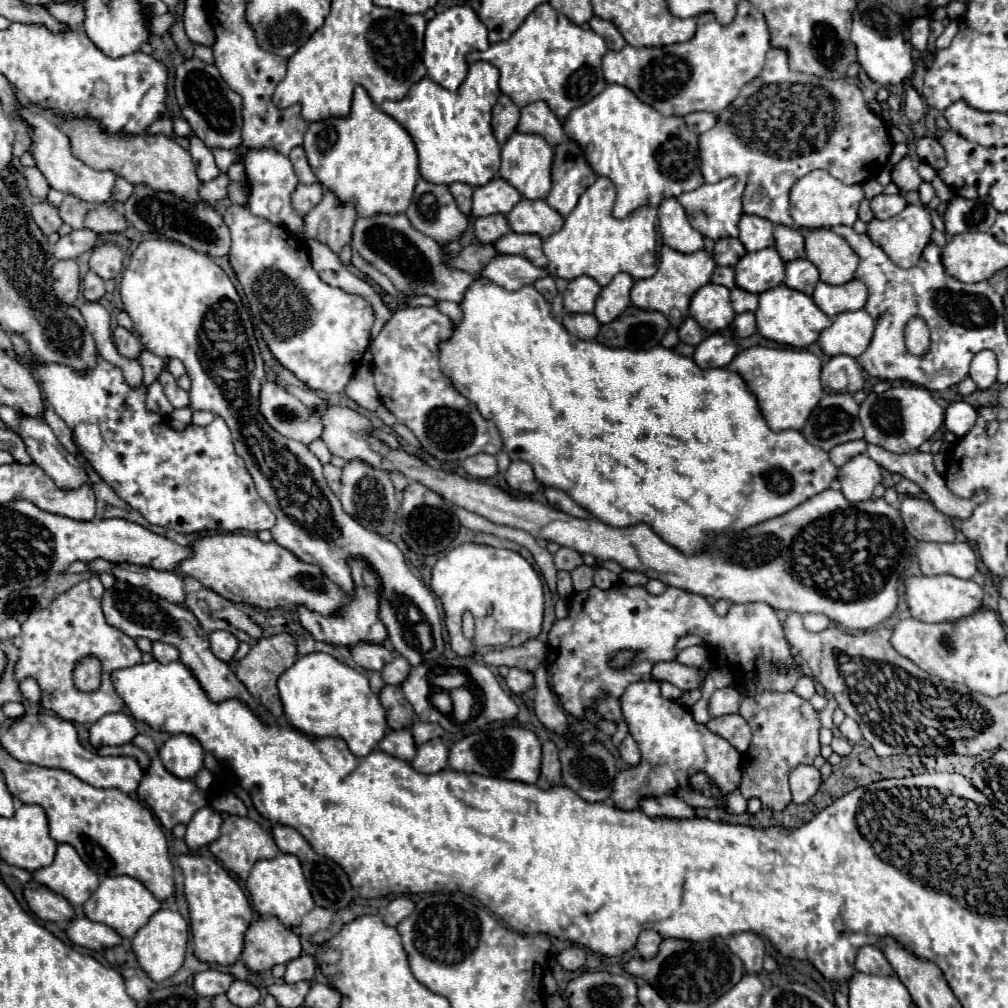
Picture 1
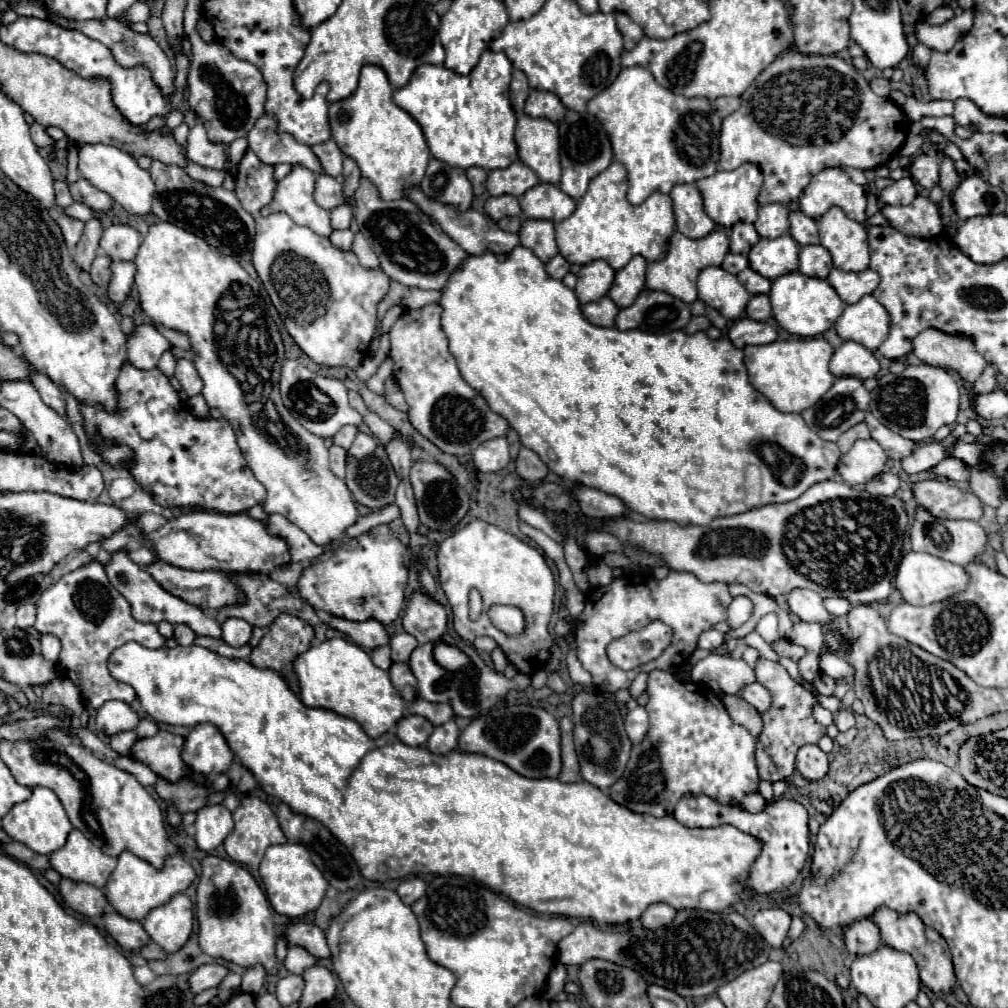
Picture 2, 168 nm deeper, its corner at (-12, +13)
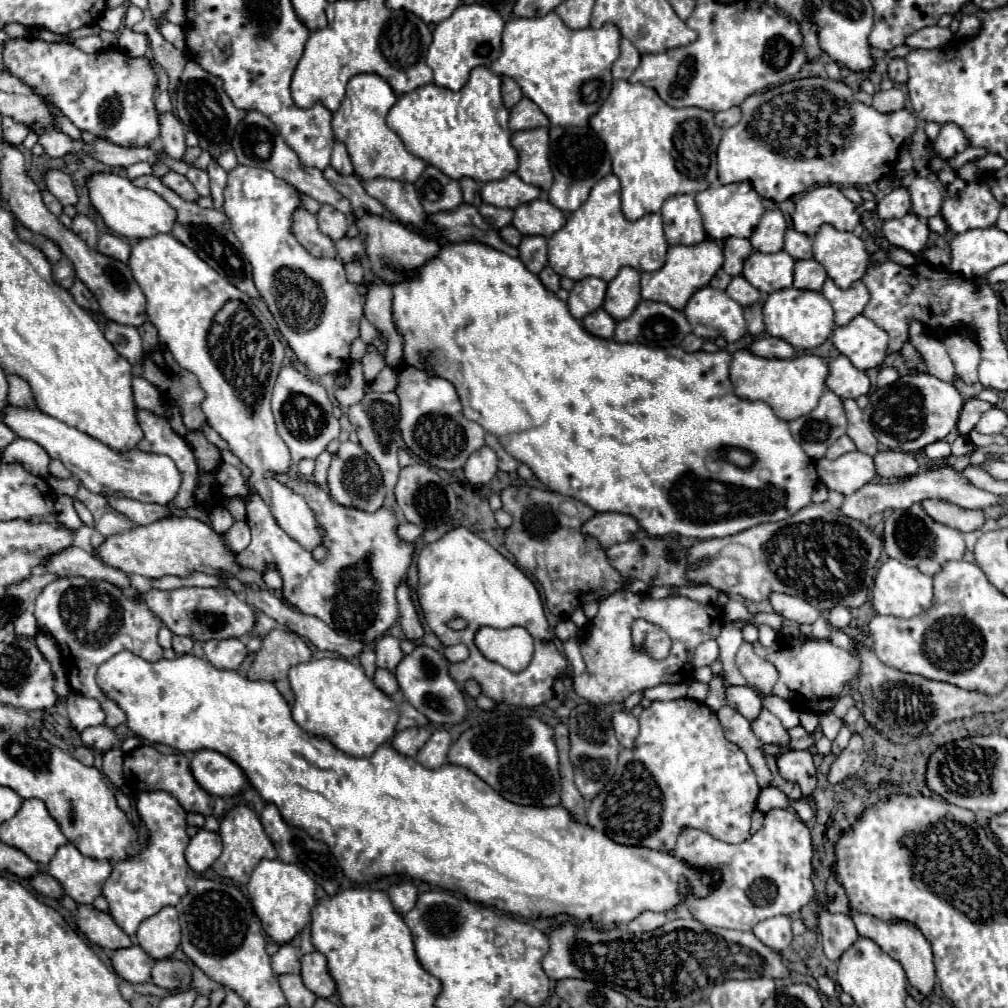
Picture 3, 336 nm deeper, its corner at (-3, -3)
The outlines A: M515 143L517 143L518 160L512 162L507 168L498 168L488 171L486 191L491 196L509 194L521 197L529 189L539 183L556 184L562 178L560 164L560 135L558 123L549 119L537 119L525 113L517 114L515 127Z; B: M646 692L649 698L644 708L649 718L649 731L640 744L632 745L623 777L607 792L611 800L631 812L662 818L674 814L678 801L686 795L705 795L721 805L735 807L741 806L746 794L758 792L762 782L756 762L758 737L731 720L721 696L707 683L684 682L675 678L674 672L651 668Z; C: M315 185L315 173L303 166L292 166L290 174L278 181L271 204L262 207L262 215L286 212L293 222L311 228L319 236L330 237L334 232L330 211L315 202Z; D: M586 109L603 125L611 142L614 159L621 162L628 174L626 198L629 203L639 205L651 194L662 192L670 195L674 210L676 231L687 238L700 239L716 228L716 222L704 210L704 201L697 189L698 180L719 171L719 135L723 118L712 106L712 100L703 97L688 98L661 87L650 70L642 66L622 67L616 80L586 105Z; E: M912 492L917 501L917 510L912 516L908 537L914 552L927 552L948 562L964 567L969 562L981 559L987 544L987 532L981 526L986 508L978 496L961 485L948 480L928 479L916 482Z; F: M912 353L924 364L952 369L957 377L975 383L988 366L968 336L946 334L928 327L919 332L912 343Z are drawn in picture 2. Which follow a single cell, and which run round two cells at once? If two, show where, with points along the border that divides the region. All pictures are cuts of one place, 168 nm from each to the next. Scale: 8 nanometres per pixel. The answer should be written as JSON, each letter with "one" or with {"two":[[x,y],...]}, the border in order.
{"A":{"two":[[518,160],[522,161],[536,175],[540,182]]},"B":"one","C":"one","D":{"two":[[695,183],[678,183],[669,191],[670,194]]},"E":{"two":[[918,505],[924,507],[938,518],[980,521]]},"F":"one"}

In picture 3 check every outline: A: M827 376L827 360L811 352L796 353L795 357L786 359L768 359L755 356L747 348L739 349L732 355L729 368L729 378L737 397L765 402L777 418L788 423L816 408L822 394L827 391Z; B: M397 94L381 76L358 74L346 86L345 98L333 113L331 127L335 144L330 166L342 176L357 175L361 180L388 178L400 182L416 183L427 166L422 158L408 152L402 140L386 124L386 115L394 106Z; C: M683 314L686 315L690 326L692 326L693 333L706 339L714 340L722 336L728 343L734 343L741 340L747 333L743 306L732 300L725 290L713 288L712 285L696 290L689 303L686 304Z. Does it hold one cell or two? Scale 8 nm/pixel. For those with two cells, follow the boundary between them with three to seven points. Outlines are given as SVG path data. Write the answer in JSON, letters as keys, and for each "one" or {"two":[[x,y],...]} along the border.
{"A":"one","B":{"two":[[335,142],[339,141],[345,147],[355,174]]},"C":"one"}

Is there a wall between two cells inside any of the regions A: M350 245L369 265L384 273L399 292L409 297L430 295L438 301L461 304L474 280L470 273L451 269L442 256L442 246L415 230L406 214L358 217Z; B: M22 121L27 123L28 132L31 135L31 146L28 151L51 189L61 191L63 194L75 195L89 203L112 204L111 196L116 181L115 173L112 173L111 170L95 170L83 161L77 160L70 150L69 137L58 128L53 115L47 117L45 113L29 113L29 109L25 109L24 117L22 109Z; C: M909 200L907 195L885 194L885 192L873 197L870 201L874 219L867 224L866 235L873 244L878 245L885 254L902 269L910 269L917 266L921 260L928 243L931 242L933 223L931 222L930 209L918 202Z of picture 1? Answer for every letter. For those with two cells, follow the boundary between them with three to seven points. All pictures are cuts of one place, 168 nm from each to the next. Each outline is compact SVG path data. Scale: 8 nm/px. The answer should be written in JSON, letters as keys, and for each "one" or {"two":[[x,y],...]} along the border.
{"A":"one","B":"one","C":{"two":[[909,200],[896,215],[884,219],[874,218]]}}

